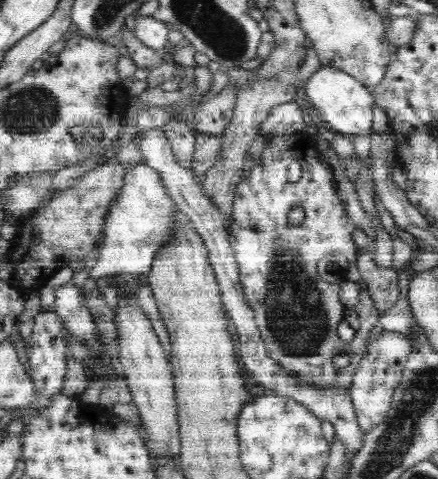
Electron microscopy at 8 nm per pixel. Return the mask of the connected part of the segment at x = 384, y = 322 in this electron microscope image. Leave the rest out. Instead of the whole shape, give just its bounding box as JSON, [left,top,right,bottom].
[367,268,415,344]

